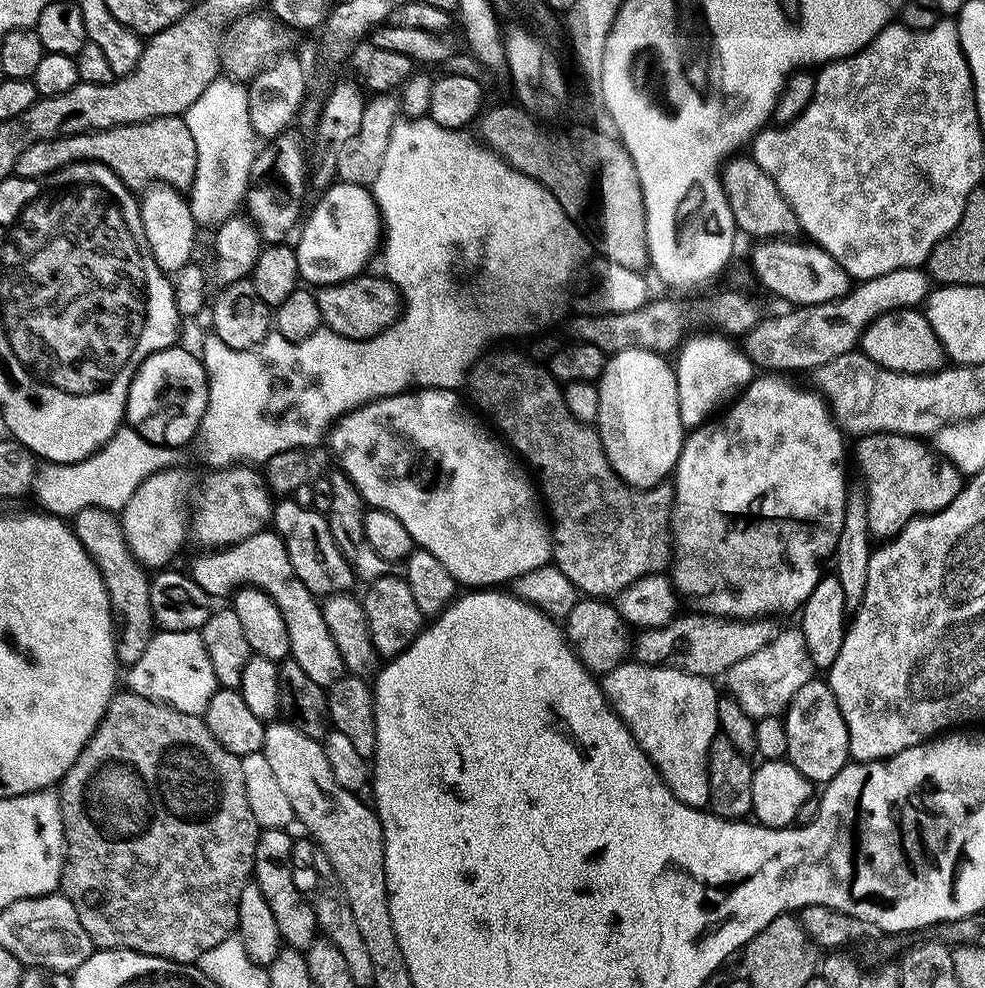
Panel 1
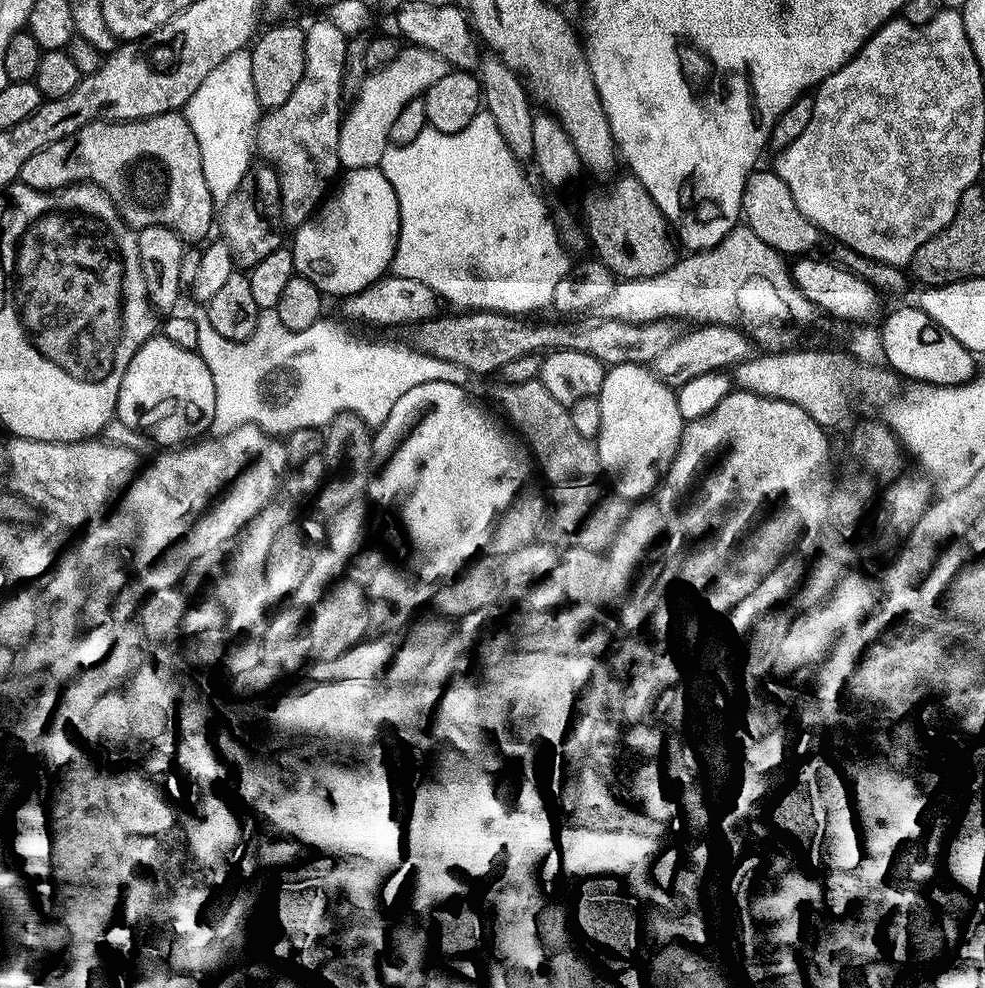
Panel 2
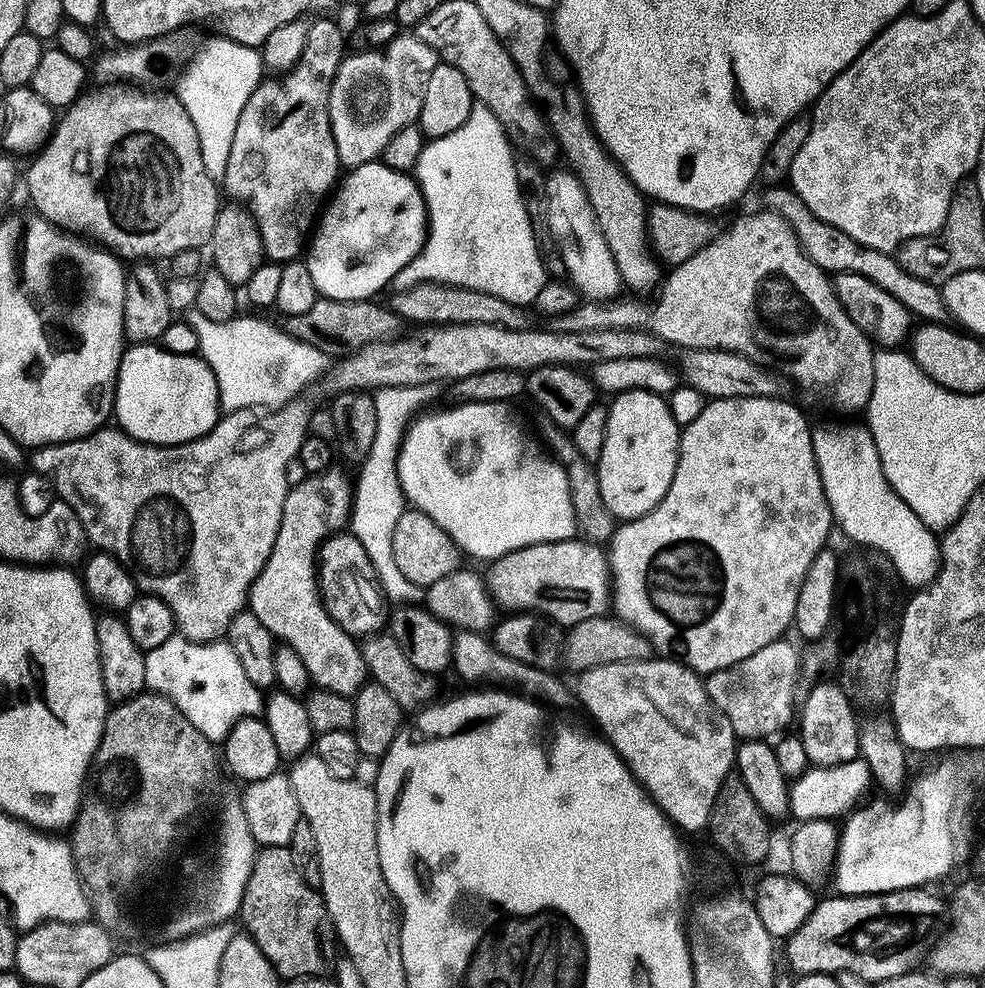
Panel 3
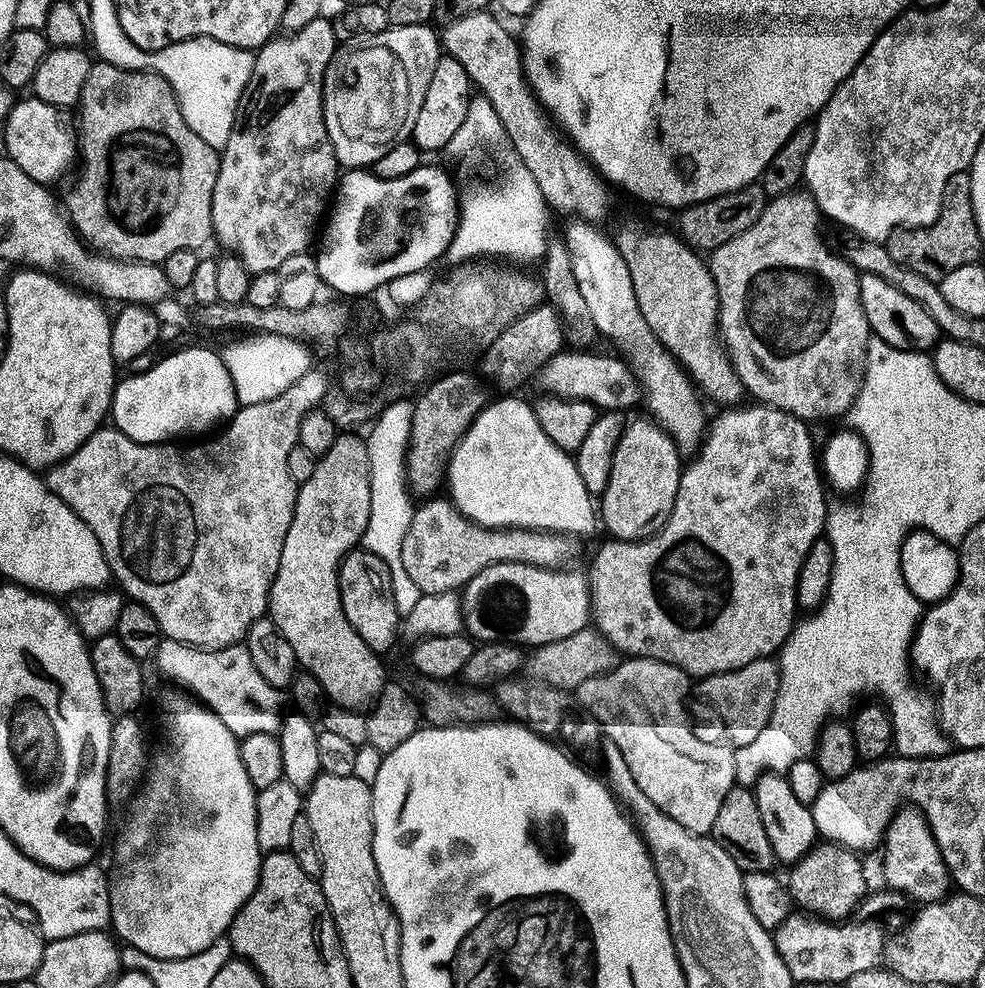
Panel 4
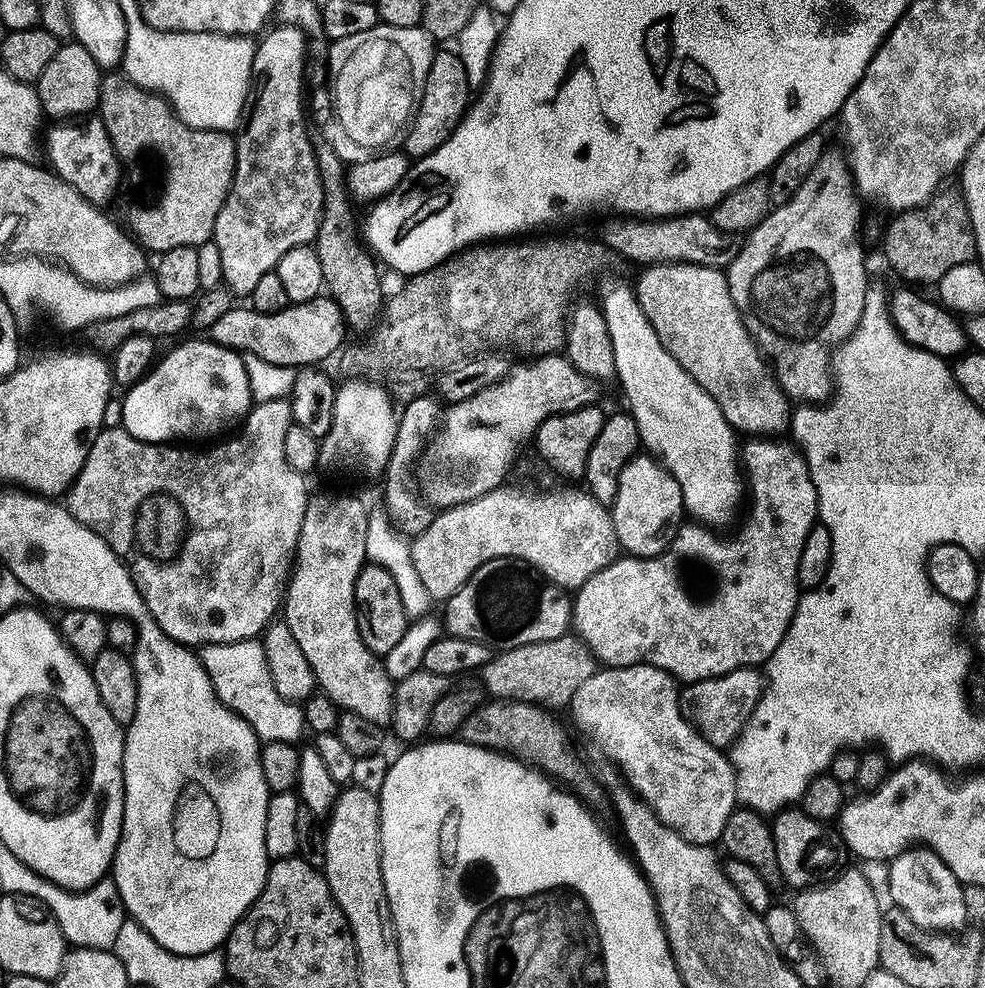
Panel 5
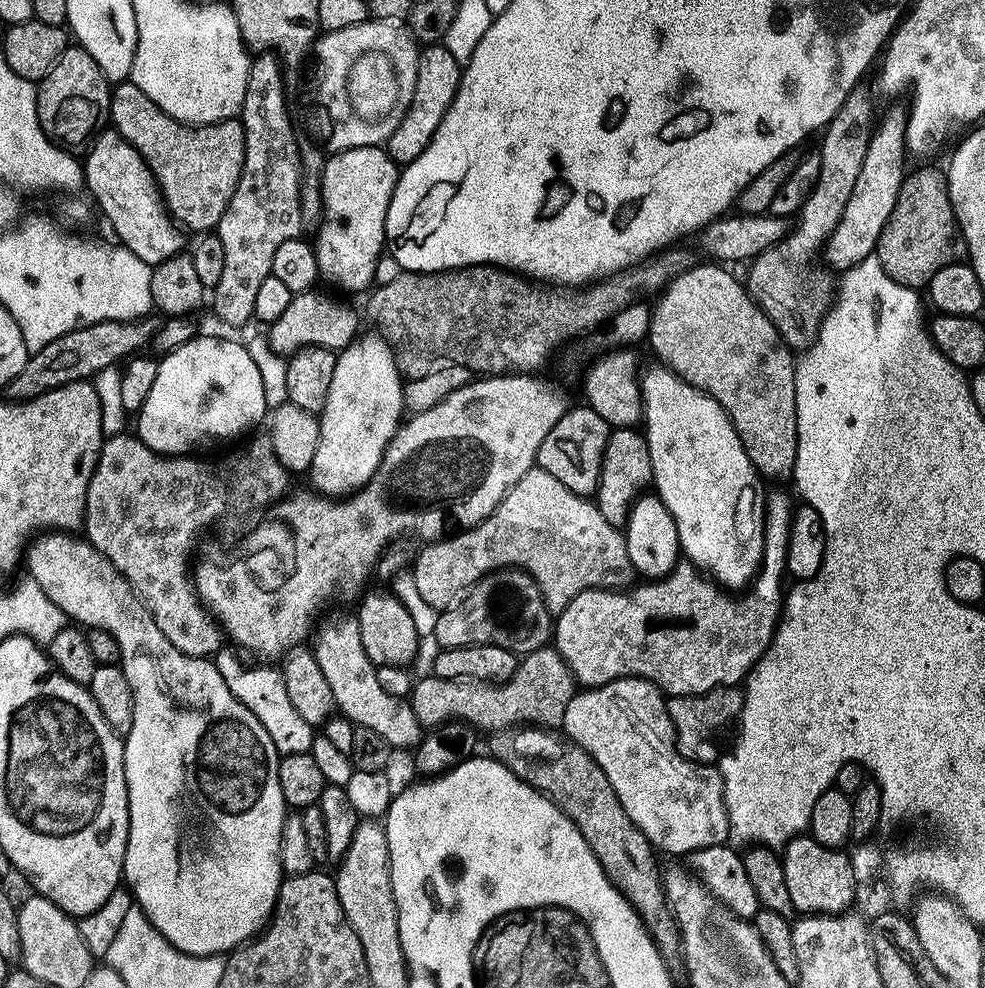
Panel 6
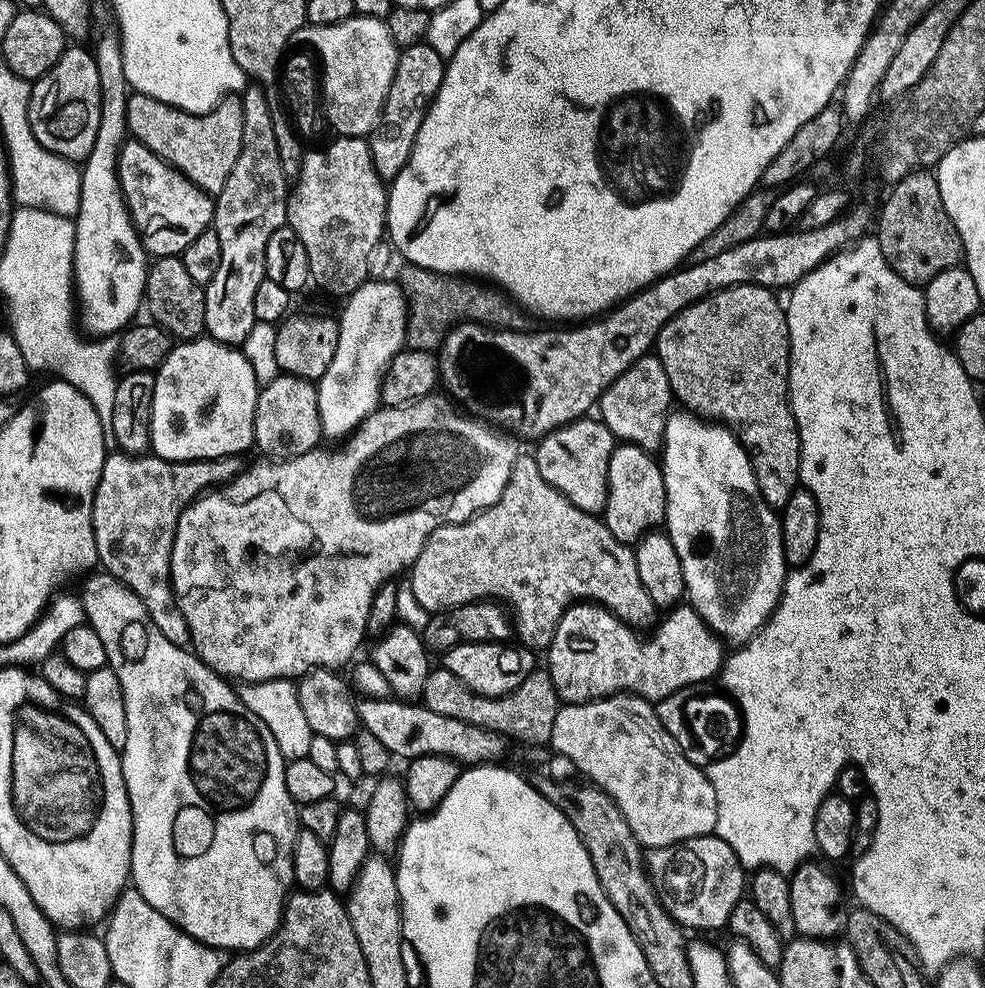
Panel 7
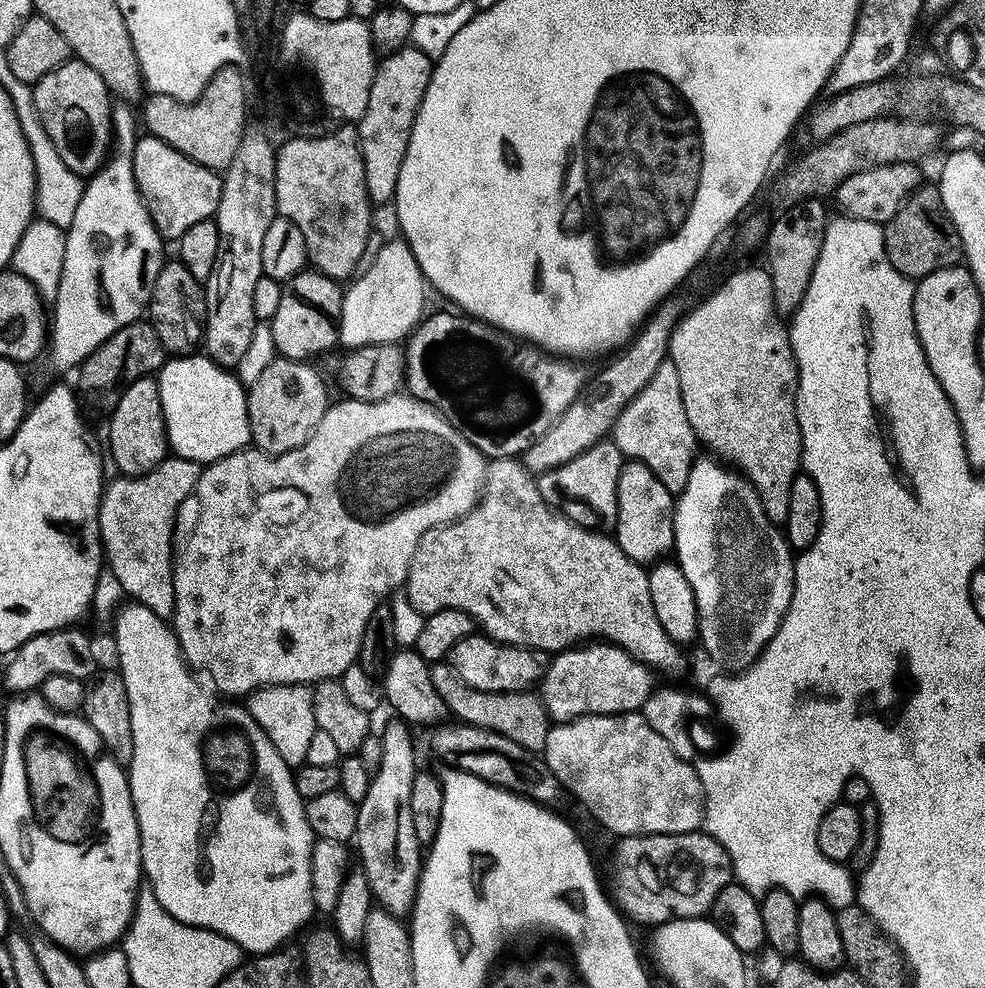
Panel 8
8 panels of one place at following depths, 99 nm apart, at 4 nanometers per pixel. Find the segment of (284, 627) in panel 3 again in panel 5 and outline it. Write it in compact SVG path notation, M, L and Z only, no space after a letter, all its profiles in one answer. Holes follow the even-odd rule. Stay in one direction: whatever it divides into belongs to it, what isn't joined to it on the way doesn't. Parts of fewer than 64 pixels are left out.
M320 492L309 495L308 505L306 506L306 514L302 518L302 530L300 537L296 543L296 554L294 563L290 569L290 575L286 581L286 591L282 601L282 620L283 623L290 626L290 631L294 634L294 639L298 641L298 647L302 649L302 654L306 654L306 662L310 662L310 670L314 670L314 678L318 685L319 691L323 695L328 696L336 703L337 708L353 712L354 714L362 714L362 718L370 718L370 722L381 726L391 725L392 707L394 706L394 682L386 674L384 669L384 661L379 656L375 656L366 646L366 642L362 642L362 634L358 630L358 622L356 621L356 599L354 598L354 590L356 589L356 579L361 569L366 563L366 534L369 505L364 505L356 496L335 496L332 492Z

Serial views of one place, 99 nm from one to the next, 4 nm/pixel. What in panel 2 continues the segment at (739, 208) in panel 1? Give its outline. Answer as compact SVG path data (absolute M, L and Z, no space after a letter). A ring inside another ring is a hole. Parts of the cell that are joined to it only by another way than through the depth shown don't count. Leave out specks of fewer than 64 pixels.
M754 170L750 173L742 190L740 210L743 223L750 230L754 230L754 234L758 234L758 238L762 238L766 246L770 246L780 255L788 258L811 257L815 253L812 251L822 241L820 227L810 222L810 218L806 218L802 210L798 210L798 202L794 202L790 188L775 170L760 171Z

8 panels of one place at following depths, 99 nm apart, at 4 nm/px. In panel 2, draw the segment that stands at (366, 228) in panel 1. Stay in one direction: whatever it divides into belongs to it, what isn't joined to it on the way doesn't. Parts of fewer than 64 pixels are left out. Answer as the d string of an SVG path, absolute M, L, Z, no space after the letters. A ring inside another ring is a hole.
M379 167L353 168L345 171L343 176L339 181L340 189L336 193L333 191L321 203L311 220L295 229L293 236L296 237L290 241L296 272L312 282L321 294L328 296L330 294L337 298L353 296L356 292L361 292L363 288L370 286L389 271L400 233L398 198Z

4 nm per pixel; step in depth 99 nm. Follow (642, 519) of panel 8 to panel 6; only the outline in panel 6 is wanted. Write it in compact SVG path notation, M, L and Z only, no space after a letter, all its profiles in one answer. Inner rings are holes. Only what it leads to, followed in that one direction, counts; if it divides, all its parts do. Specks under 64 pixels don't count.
M612 428L608 433L606 450L602 454L602 470L594 493L594 503L602 510L602 518L617 526L628 523L632 504L652 484L650 450L643 431L631 428Z

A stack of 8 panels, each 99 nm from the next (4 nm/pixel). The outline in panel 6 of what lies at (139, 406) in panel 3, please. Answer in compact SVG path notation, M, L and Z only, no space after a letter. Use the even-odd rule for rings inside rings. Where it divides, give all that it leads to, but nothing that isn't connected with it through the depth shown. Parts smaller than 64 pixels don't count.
M197 335L157 363L154 384L140 408L138 435L147 448L188 454L203 440L232 440L269 415L261 365L236 340Z

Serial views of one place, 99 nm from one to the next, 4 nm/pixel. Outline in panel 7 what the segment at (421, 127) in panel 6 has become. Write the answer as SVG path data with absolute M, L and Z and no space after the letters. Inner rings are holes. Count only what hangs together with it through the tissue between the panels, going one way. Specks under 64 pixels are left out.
M426 42L415 44L401 51L398 66L394 70L394 82L390 82L390 94L386 94L384 109L376 129L367 137L370 158L374 158L374 170L386 182L396 179L406 166L418 138L418 130L424 121L426 109L442 86L446 60Z

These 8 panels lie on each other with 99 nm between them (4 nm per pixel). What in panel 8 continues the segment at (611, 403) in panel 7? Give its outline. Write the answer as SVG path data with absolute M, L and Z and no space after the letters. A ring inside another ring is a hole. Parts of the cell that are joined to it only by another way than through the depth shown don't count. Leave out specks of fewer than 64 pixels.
M671 359L658 366L650 382L625 406L611 430L610 439L629 461L645 464L666 490L674 494L683 490L698 456L698 441L686 418L686 406L682 406L678 370L674 370Z

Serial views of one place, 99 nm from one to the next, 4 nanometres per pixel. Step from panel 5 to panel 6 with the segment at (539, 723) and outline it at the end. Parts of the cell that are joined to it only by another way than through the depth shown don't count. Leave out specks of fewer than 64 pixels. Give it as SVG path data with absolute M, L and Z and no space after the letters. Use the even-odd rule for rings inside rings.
M535 726L499 728L487 733L488 752L491 759L506 766L522 782L526 782L541 792L550 802L554 802L578 826L586 846L598 858L606 878L630 902L630 906L640 916L648 936L660 951L665 962L680 960L680 931L676 919L668 908L664 897L661 871L652 857L653 847L648 839L630 822L630 814L622 810L610 778L602 774L602 766L582 750L563 731Z

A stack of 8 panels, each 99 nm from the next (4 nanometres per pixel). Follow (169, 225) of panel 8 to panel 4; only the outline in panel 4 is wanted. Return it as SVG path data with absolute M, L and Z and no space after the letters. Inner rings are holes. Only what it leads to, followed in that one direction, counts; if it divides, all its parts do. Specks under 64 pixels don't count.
M35 94L29 95L29 100L17 99L13 103L2 136L6 156L17 163L34 182L42 185L48 186L52 184L51 180L62 179L68 171L73 171L77 163L77 117L67 108L50 106L50 102L42 102Z

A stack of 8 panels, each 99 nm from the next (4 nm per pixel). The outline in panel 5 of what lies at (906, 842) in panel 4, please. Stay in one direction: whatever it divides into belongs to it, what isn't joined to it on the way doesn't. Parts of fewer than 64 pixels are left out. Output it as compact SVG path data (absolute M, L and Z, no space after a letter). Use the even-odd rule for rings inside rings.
M913 846L889 861L888 870L892 904L906 913L917 926L945 934L965 929L968 906L963 898L964 886L933 851Z

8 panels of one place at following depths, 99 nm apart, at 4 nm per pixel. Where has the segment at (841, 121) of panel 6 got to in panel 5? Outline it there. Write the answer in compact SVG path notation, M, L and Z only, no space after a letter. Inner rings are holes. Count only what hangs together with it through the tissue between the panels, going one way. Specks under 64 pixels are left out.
M825 151L818 166L814 166L810 170L806 182L802 182L802 186L798 186L798 194L794 194L794 198L790 198L785 204L775 205L765 220L743 237L734 262L730 262L726 269L730 298L734 298L734 306L738 306L738 314L742 318L746 330L751 334L752 341L759 346L760 351L770 361L770 367L776 380L780 383L780 389L788 395L789 401L803 402L808 406L815 406L831 397L834 391L833 355L840 345L852 337L852 331L858 326L858 322L862 318L866 294L870 287L868 272L864 269L864 250L860 246L860 210L856 206L858 193L852 182L852 171L848 169L847 159L839 151L837 152Z

